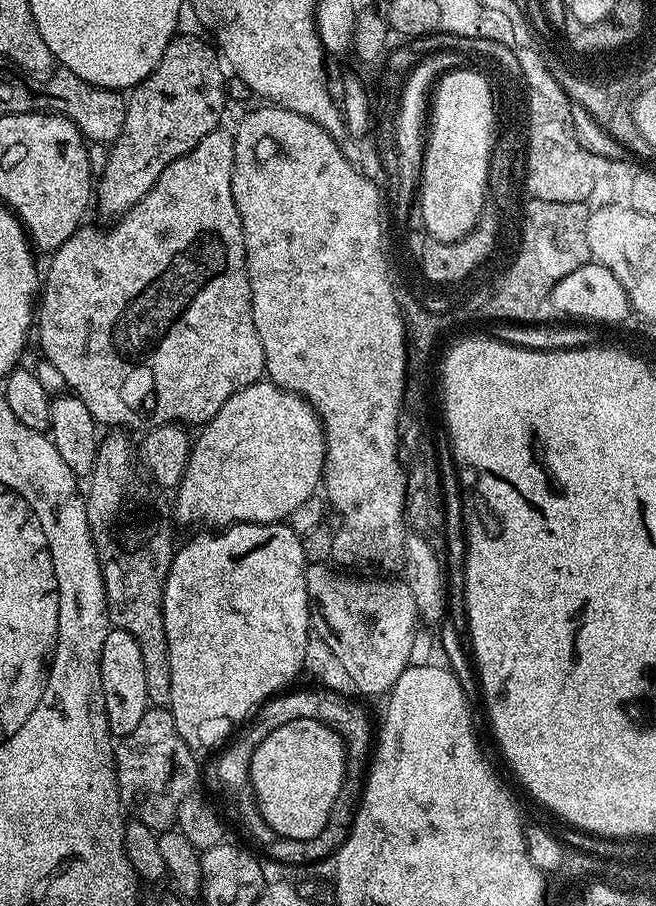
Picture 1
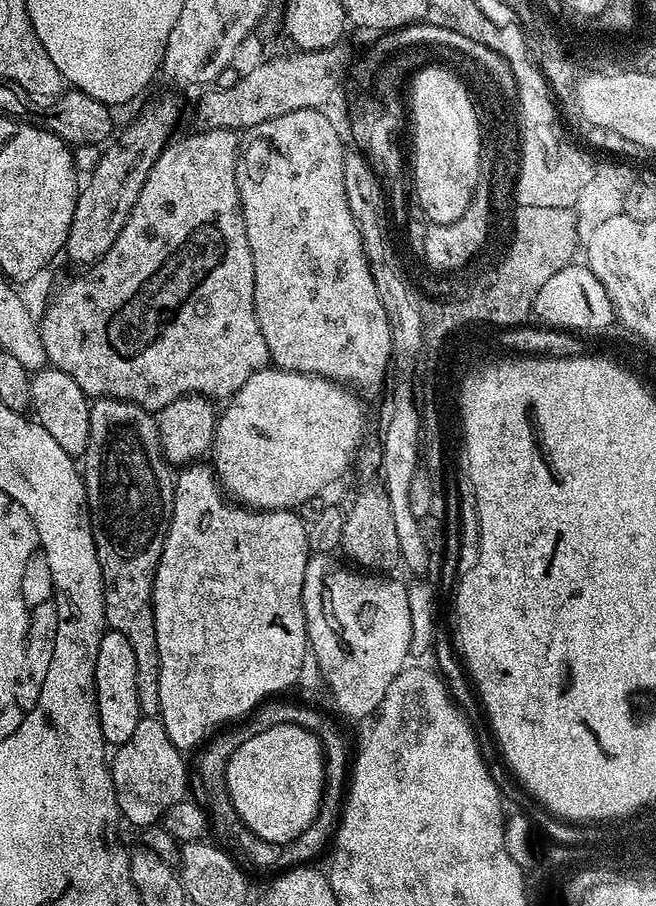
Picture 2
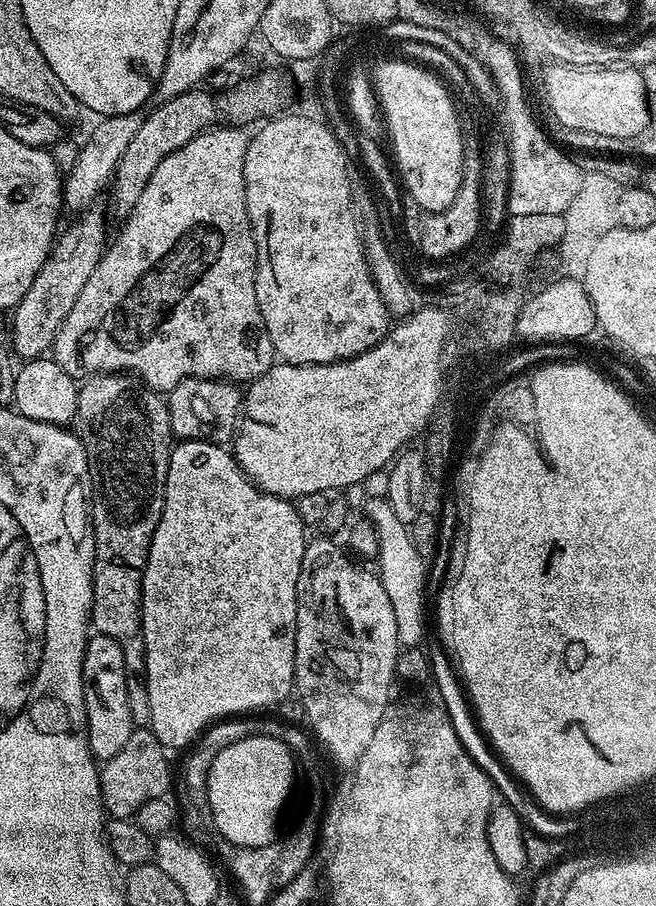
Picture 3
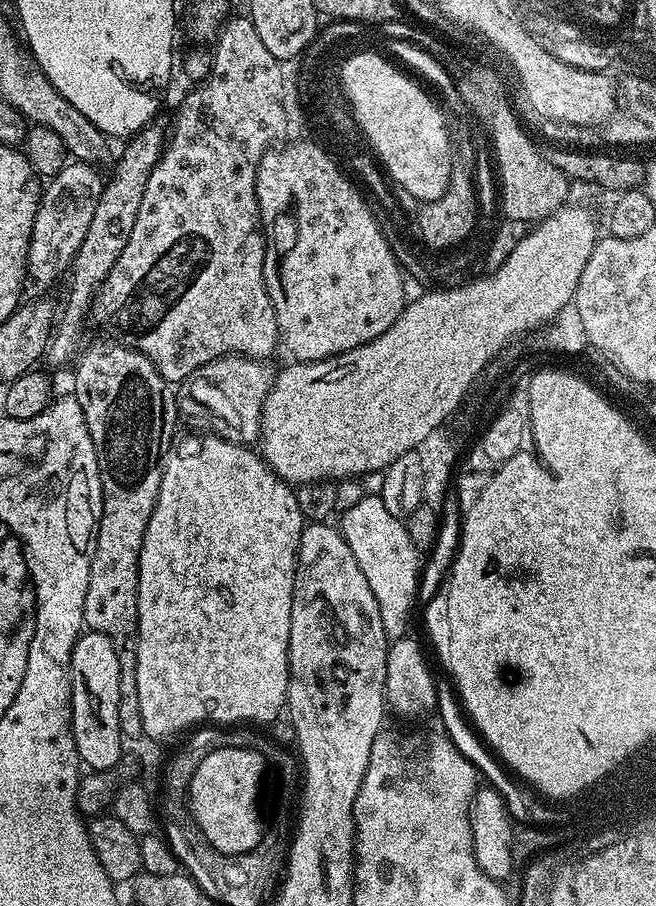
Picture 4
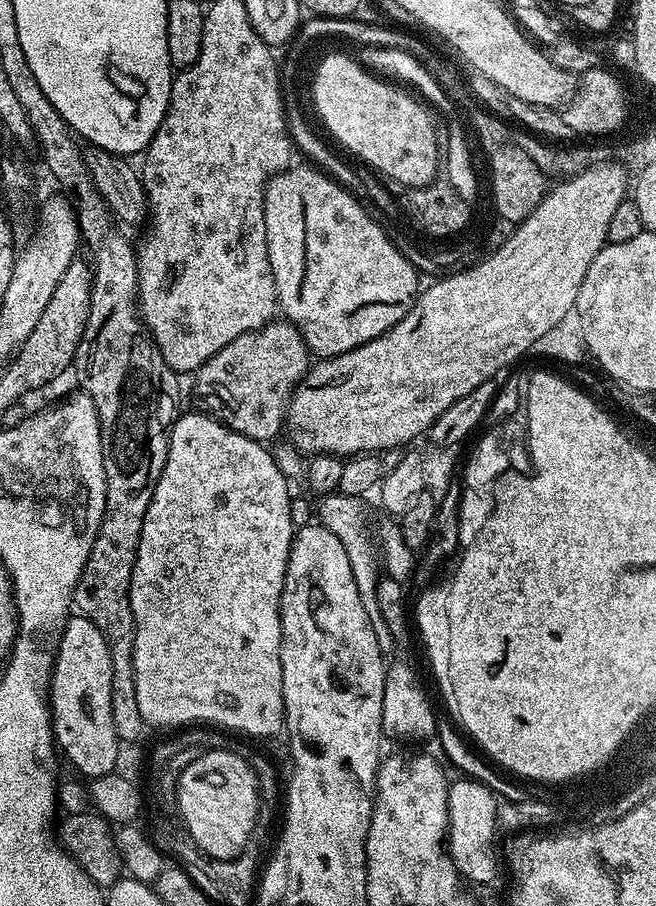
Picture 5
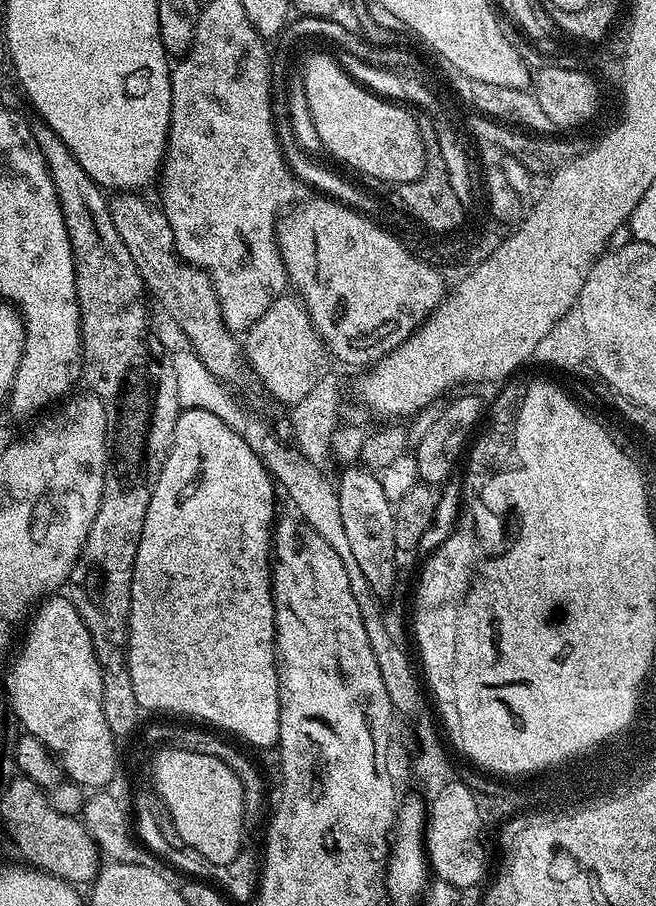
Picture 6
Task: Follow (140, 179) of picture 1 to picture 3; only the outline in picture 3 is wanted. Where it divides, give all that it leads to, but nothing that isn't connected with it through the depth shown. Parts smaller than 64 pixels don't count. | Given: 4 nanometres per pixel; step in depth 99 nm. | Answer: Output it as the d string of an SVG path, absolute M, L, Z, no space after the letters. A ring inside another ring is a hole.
M100 206L84 209L73 220L76 221L69 226L68 232L59 233L58 239L53 243L52 253L46 258L42 270L38 270L38 278L34 278L30 290L26 290L26 298L22 298L22 302L11 309L10 348L25 361L43 357L51 349L62 322L66 322L66 314L70 314L74 302L78 302L78 294L82 294L82 286L86 286L90 274L94 274L94 266L98 266L104 257L110 232L108 236L108 224L104 221L104 212Z

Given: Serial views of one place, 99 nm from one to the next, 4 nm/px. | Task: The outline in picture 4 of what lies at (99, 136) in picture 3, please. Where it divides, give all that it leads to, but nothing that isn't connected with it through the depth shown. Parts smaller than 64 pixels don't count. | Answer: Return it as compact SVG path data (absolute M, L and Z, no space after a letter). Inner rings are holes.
M69 162L43 185L38 214L28 239L27 279L31 283L33 280L36 284L52 284L72 267L74 254L78 254L78 246L86 238L86 229L94 218L94 209L106 183L105 177L96 172L99 171L91 164Z

